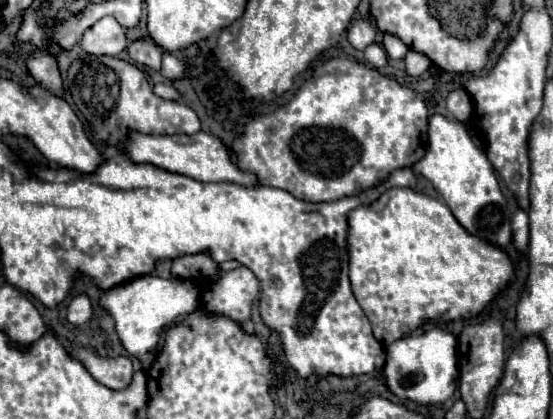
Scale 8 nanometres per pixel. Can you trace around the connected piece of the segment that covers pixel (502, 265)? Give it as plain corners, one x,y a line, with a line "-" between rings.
392,187
392,189
388,189
386,193
380,195
380,199
378,199
376,203
372,203
372,205
368,205
368,207
358,207
358,209
350,211
350,213
348,213
348,225
350,225
348,249
350,249
350,283
352,283
352,291
354,291
356,301
358,301
360,307
362,307
362,311
366,313
368,321
370,321
372,327
374,327
374,337
376,337
384,347
388,347
388,345
394,343
396,339
402,339
402,337
410,335
412,331
416,331
416,329
422,325
422,321
442,317
450,307
458,307
458,319
476,317
476,315
482,313
484,307
486,307
488,303
492,303
510,283
516,281
514,263
512,263
510,255
508,255
504,249
496,247
496,245
492,245
492,243
488,243
488,241
484,241
484,239
480,239
480,237
476,237
476,235
470,235
470,233
464,231
464,227
454,219
452,211
450,211
442,201
438,201
438,199
434,199
434,197
428,197
428,195
422,195
422,193
416,193
416,191
412,191
412,189
404,189
404,187

